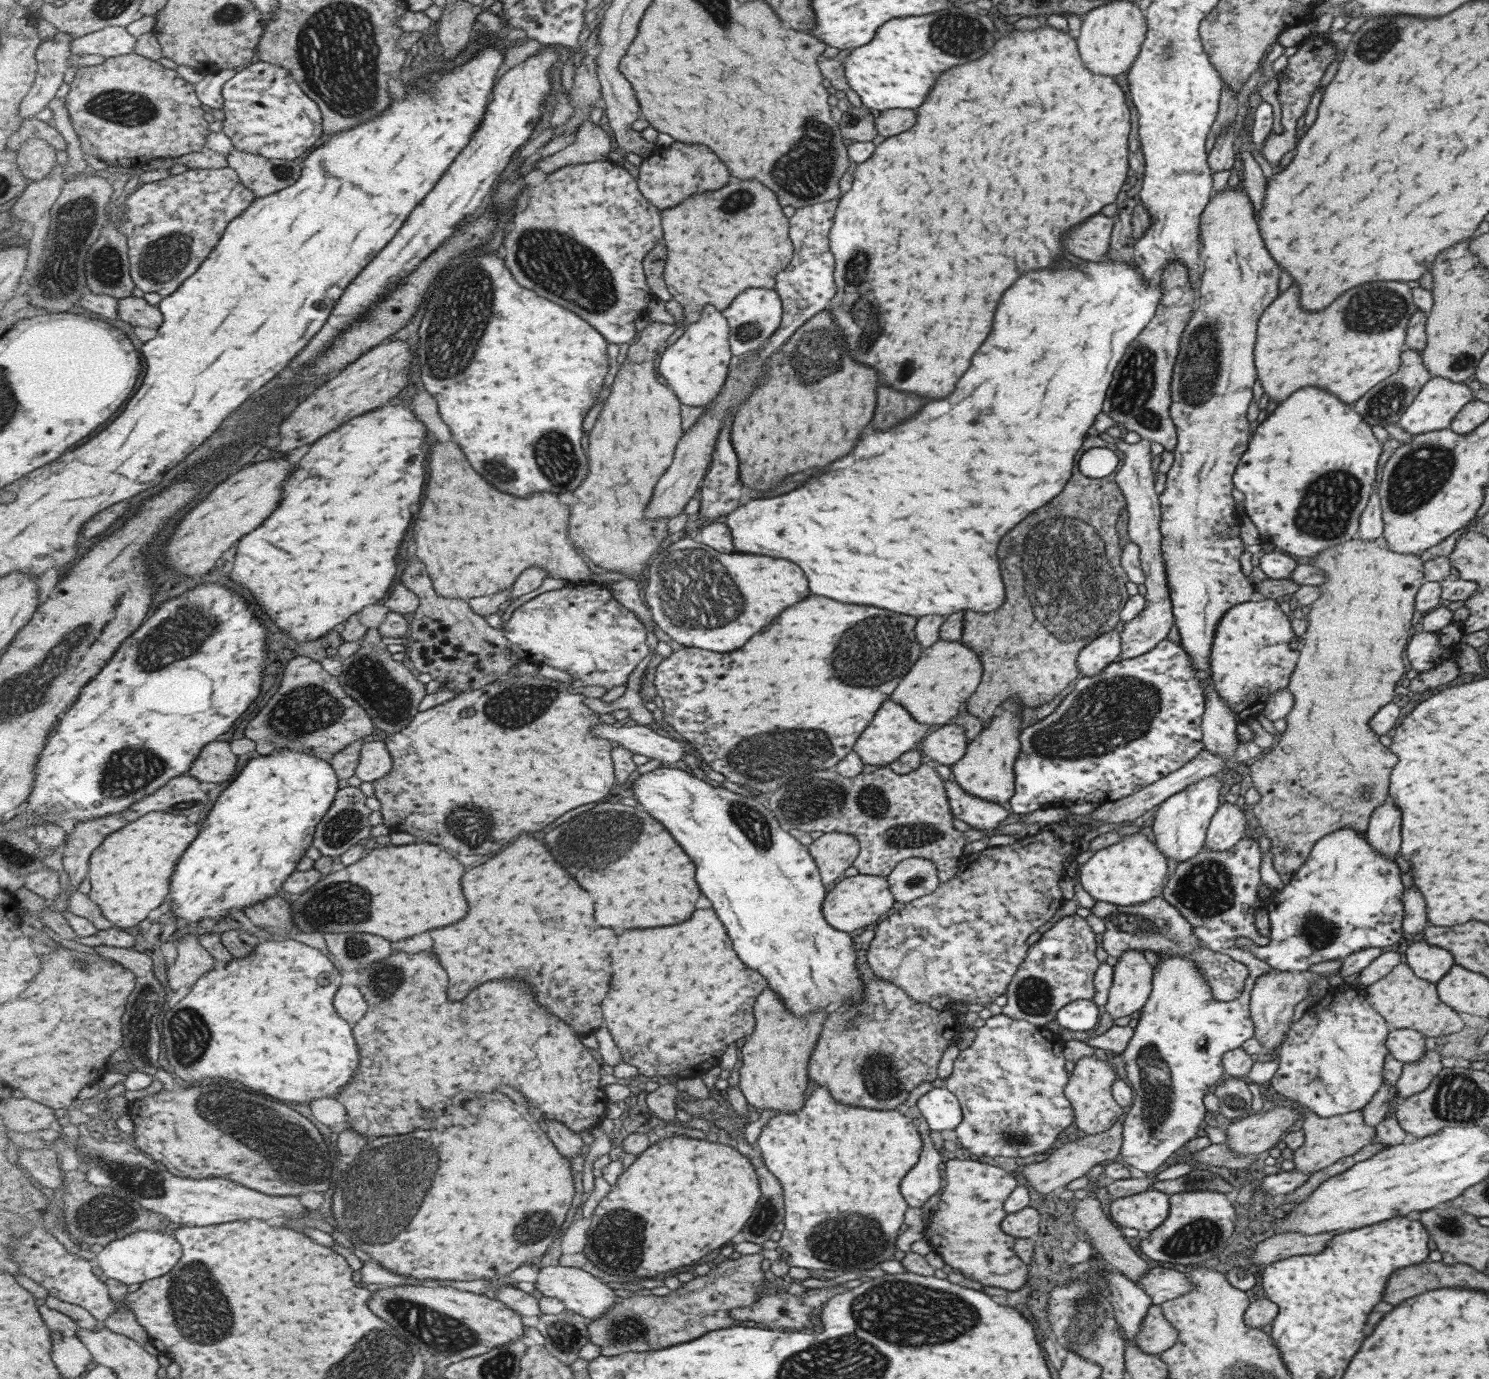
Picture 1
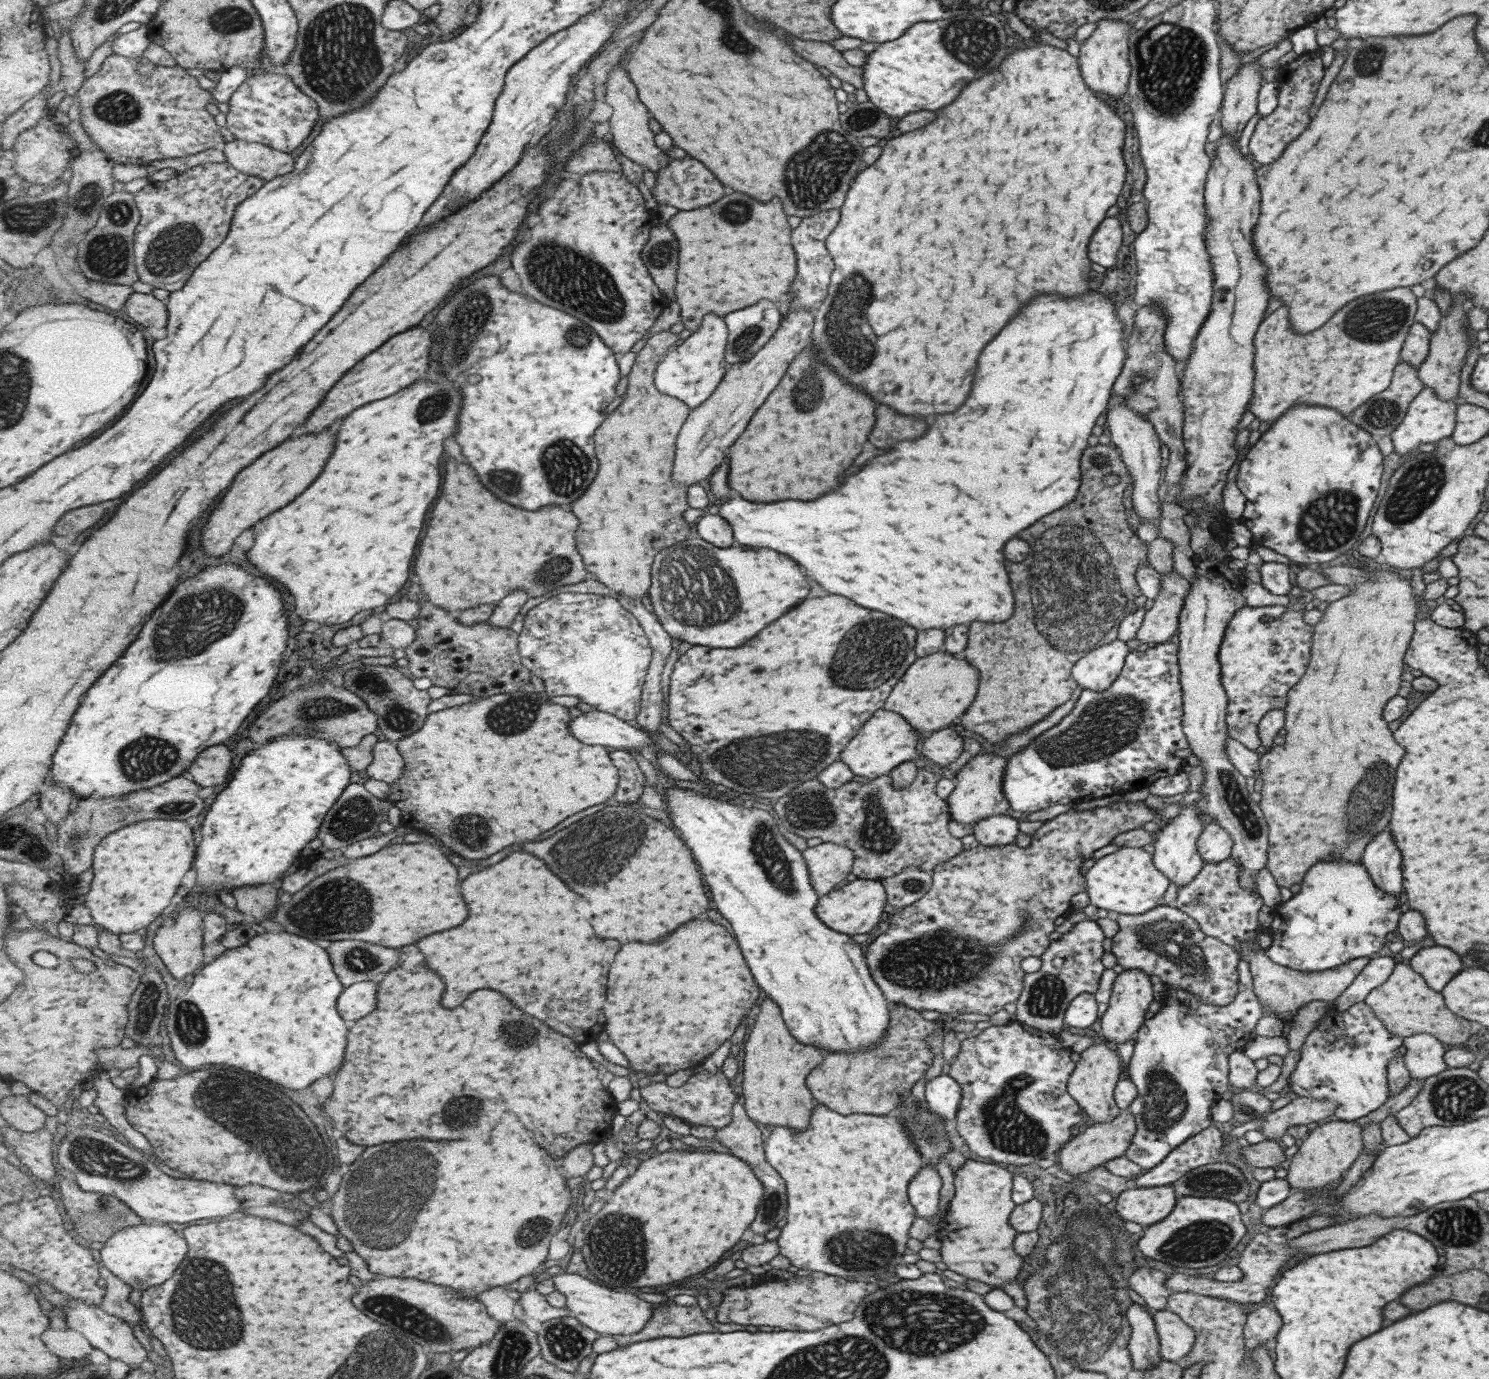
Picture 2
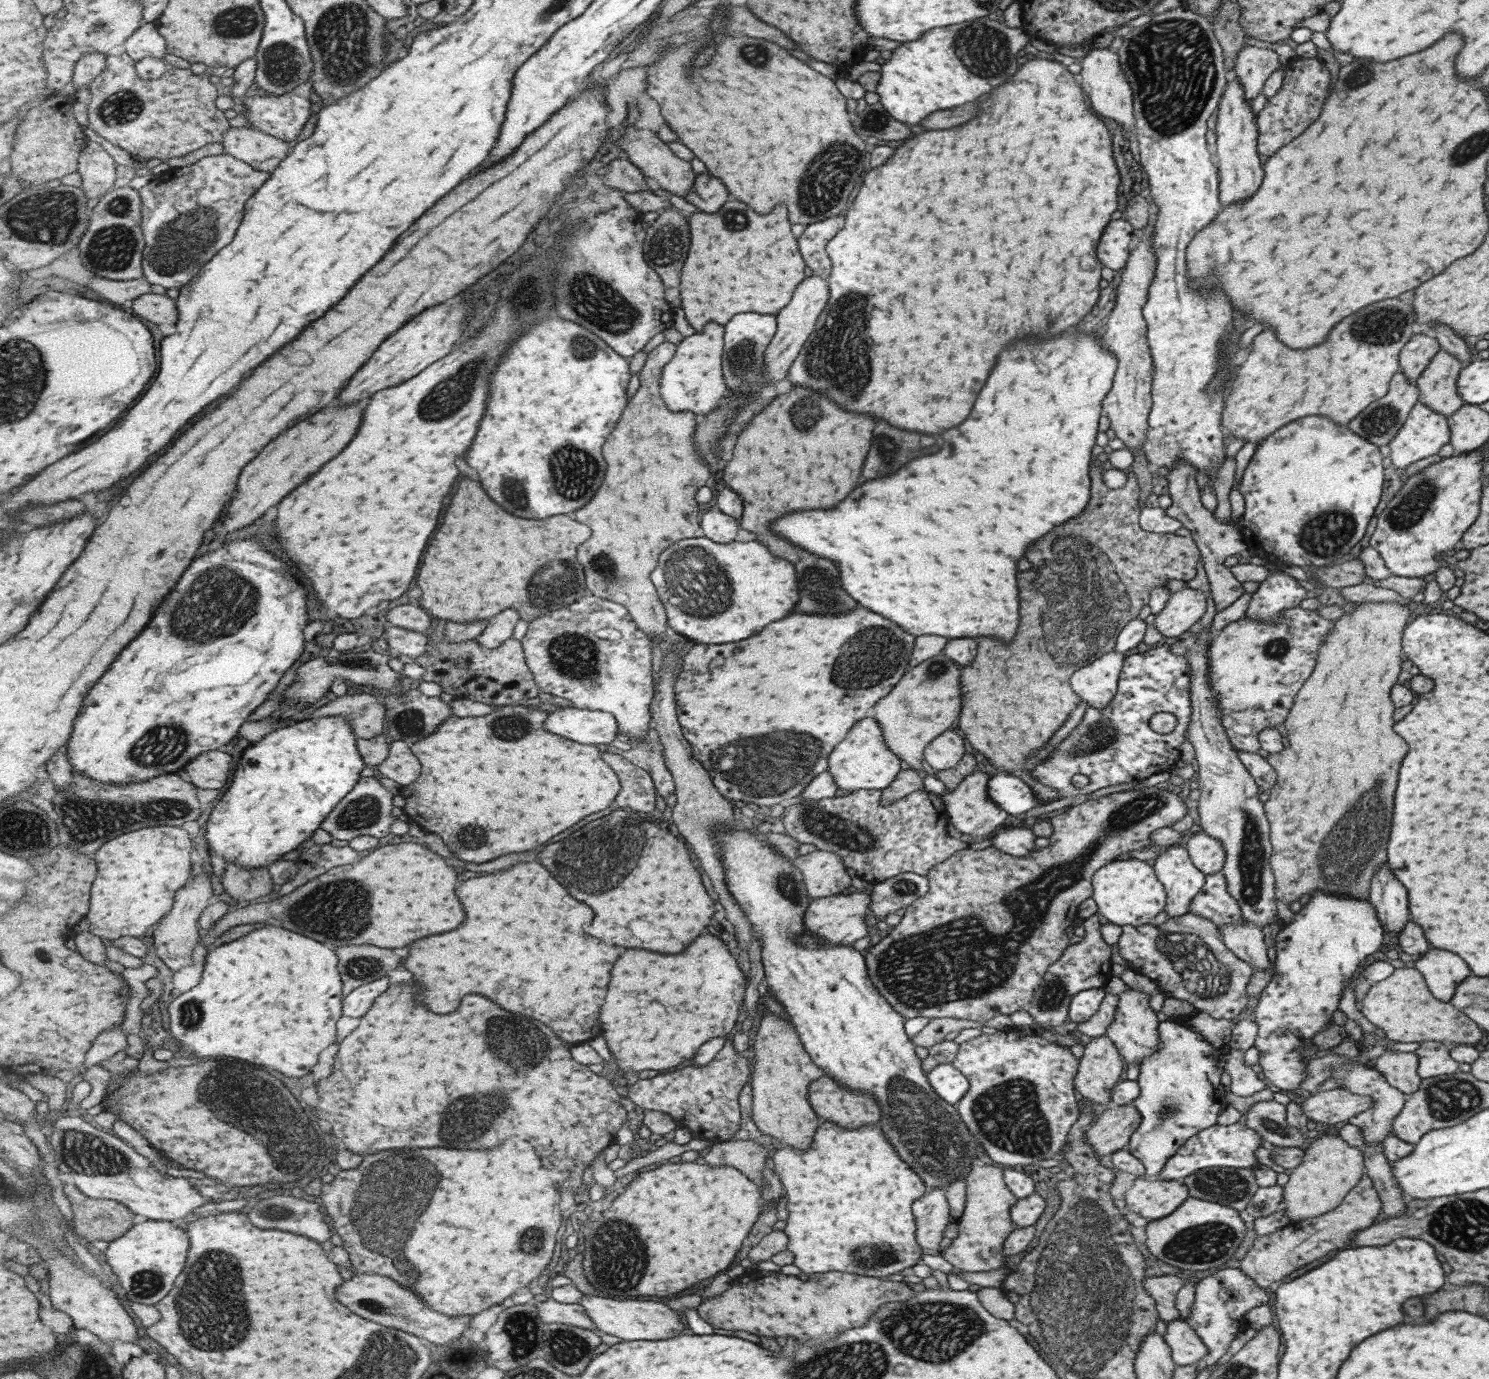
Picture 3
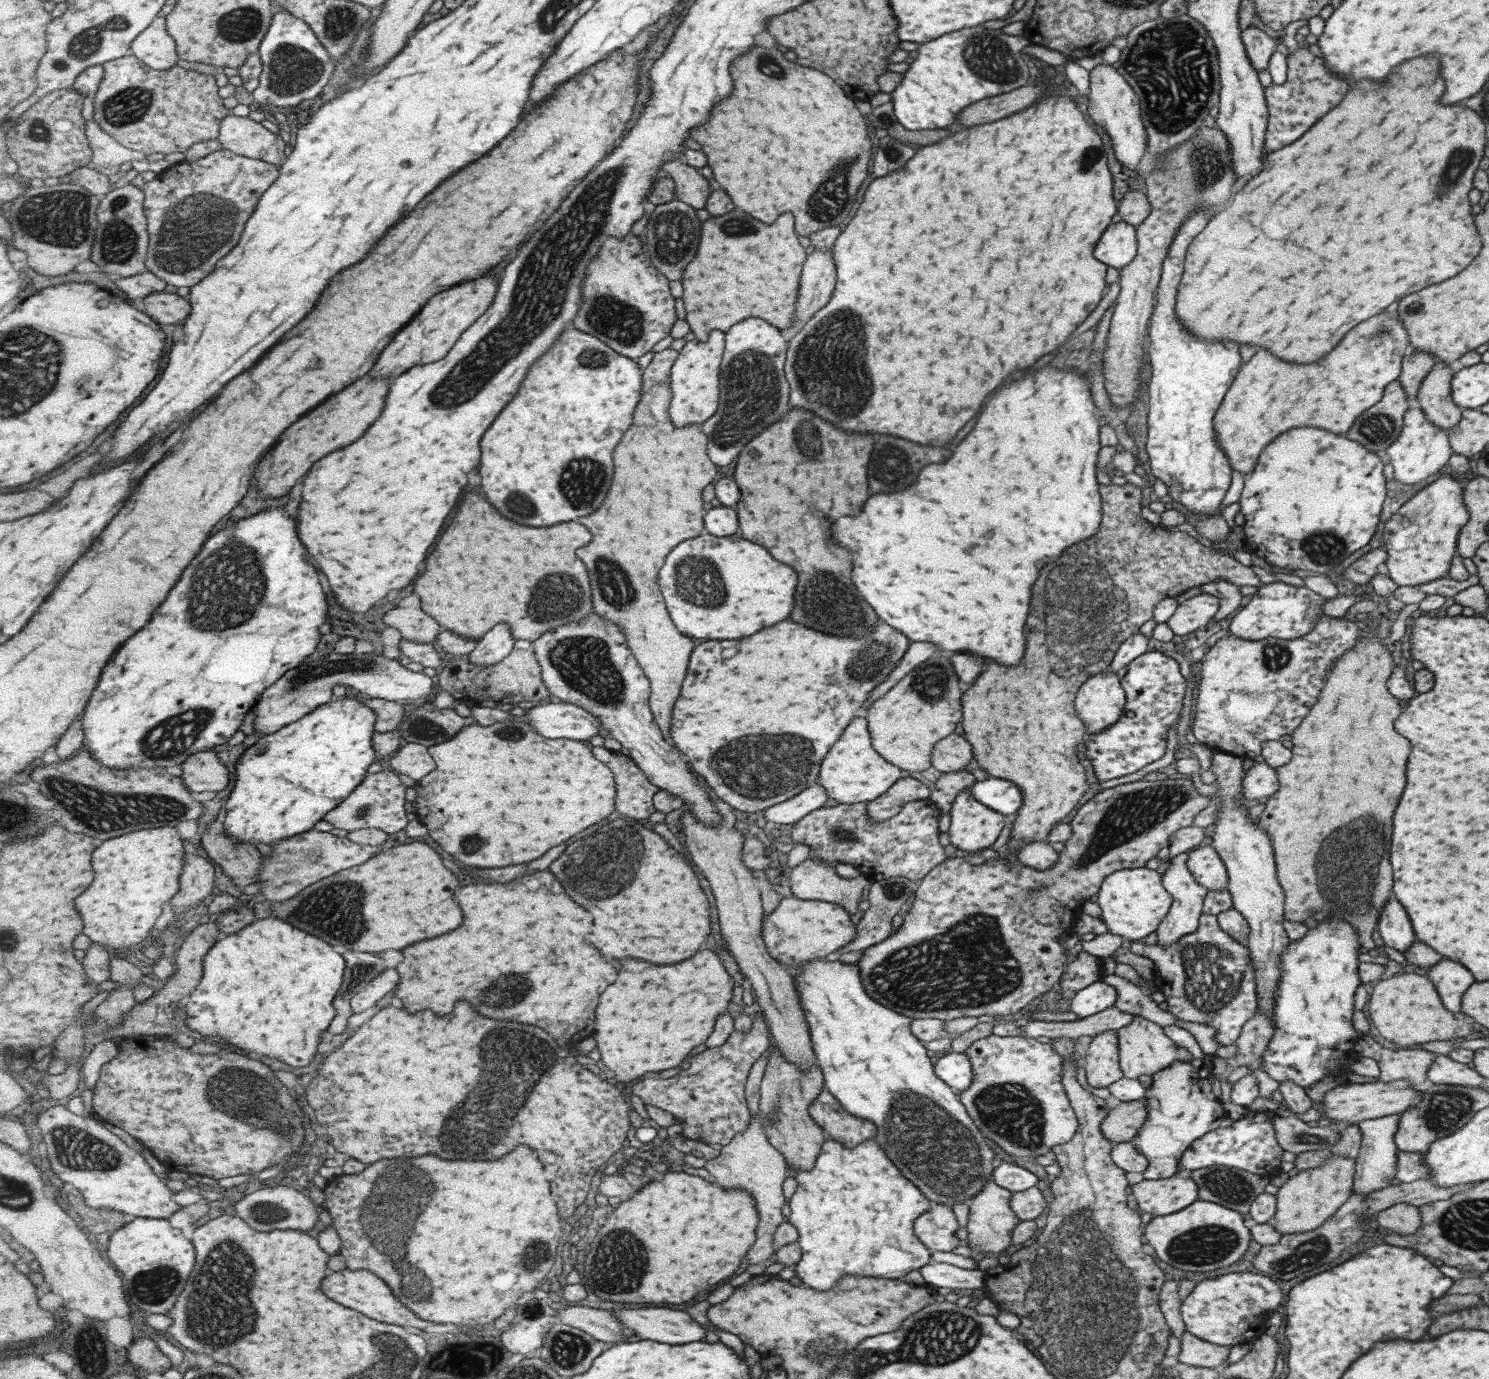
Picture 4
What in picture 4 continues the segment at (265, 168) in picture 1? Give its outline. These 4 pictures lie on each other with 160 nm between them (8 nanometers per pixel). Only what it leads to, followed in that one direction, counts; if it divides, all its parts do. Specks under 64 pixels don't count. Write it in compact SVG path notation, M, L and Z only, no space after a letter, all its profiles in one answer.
M230 114L222 123L219 140L225 149L247 158L270 161L280 166L285 161L285 142L251 118Z

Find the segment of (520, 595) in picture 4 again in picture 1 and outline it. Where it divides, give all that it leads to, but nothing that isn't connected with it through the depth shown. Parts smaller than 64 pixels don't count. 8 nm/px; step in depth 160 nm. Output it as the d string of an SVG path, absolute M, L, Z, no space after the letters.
M433 442L429 454L427 496L415 520L417 554L427 564L439 596L466 600L491 596L514 586L527 568L543 567L549 578L561 578L577 583L592 584L591 570L570 540L569 506L561 504L557 494L539 492L535 496L517 498L491 486L465 458L465 452L455 442Z

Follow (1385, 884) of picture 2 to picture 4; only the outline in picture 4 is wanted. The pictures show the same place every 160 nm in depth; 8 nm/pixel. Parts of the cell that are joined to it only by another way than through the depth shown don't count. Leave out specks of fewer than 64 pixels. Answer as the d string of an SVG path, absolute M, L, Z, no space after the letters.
M1395 898L1387 900L1387 904L1379 913L1376 926L1383 944L1401 954L1407 952L1407 948L1415 940L1409 918Z

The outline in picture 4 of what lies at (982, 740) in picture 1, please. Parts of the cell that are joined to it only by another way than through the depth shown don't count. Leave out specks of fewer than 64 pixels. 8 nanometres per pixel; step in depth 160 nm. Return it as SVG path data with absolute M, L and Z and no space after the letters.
M970 787L957 792L948 814L948 842L957 850L972 853L991 846L1005 821L1004 815L977 802L970 793Z

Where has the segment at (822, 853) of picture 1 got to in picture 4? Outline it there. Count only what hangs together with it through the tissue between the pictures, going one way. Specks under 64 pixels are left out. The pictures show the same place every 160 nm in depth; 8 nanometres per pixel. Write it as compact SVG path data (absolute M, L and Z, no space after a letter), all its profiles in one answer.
M811 858L793 867L789 874L789 888L793 896L802 898L803 900L820 900L839 905L843 907L853 919L859 916L857 903L859 902L859 898L861 898L861 894L863 894L863 890L867 888L867 884L870 884L870 882L864 876L859 875L855 878L841 878L835 873L834 867L829 863L816 861Z

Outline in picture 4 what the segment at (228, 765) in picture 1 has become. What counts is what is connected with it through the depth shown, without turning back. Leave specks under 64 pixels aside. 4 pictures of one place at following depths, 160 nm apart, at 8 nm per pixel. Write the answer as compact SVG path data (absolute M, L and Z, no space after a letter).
M215 750L191 754L183 764L180 764L180 768L182 771L180 777L183 780L183 784L193 792L205 792L205 790L221 792L229 784L229 770L227 770L225 763L221 764L221 760L217 758Z

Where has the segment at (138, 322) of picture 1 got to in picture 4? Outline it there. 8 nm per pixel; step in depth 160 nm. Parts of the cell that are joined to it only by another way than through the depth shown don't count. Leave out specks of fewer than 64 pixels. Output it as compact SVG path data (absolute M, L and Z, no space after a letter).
M159 291L146 296L139 304L161 324L182 325L191 314L191 303L176 293Z

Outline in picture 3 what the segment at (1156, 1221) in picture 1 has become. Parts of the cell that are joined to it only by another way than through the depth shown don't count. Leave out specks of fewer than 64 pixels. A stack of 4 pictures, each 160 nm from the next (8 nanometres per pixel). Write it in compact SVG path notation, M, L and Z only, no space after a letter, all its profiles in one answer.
M1137 1177L1132 1186L1123 1192L1125 1210L1135 1212L1149 1221L1171 1214L1188 1196L1179 1180L1161 1180Z

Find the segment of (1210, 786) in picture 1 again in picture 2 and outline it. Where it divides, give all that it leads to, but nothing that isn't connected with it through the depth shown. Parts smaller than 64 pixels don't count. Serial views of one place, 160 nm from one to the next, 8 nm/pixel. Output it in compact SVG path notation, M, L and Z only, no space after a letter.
M1183 792L1182 795L1178 800L1178 805L1180 806L1178 815L1170 818L1168 824L1155 832L1154 840L1151 842L1153 845L1152 861L1155 868L1177 887L1182 887L1184 884L1189 883L1200 871L1204 863L1197 852L1197 847L1194 845L1204 827L1200 808L1196 805L1200 799L1200 792Z

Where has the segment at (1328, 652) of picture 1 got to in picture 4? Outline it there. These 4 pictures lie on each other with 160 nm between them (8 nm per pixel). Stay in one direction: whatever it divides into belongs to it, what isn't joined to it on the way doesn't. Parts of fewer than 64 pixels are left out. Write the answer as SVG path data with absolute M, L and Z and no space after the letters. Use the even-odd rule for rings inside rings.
M1385 621L1380 624L1376 628L1361 624L1354 645L1330 666L1315 702L1290 734L1291 760L1275 769L1279 790L1268 796L1257 818L1270 836L1276 879L1284 898L1284 918L1302 923L1311 917L1313 910L1326 912L1348 922L1355 929L1360 946L1367 951L1375 949L1371 932L1389 898L1391 814L1405 786L1403 774L1409 756L1409 742L1393 730L1393 720L1401 714L1401 708L1385 690L1385 680L1394 671L1394 660L1381 644L1385 636L1382 630L1387 624ZM1353 820L1355 826L1347 832L1347 824Z

